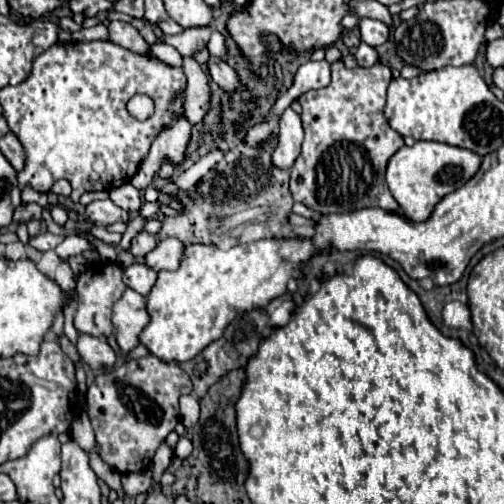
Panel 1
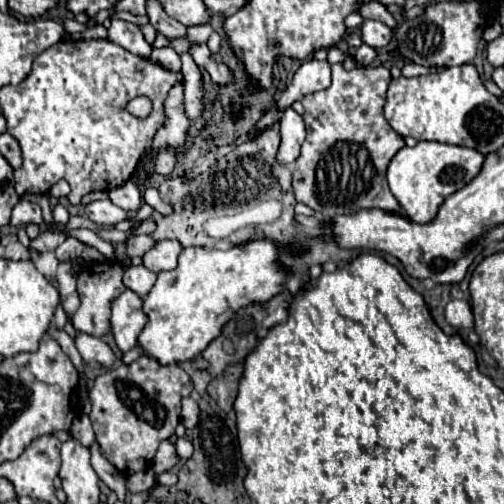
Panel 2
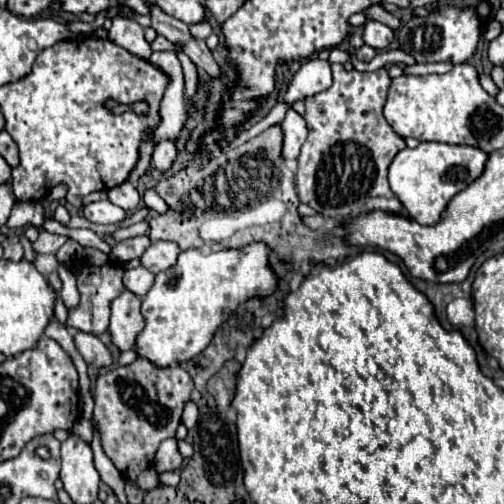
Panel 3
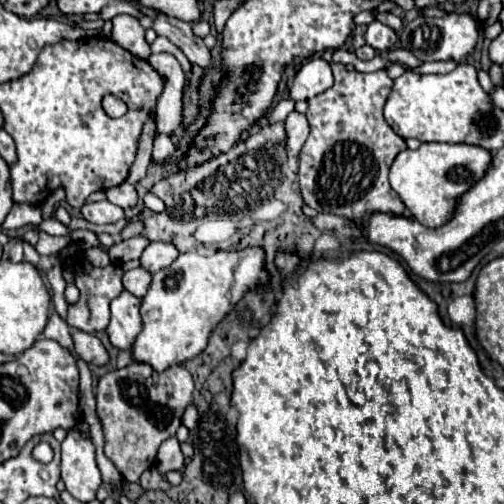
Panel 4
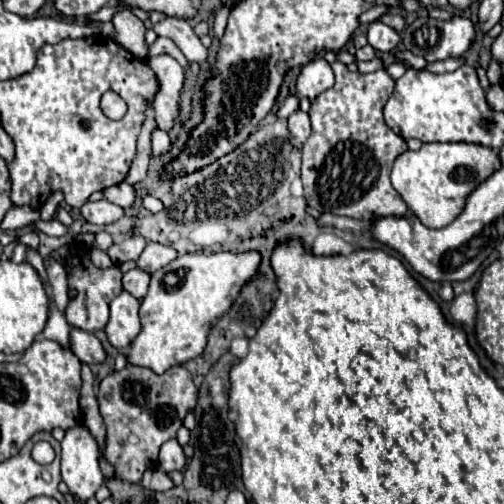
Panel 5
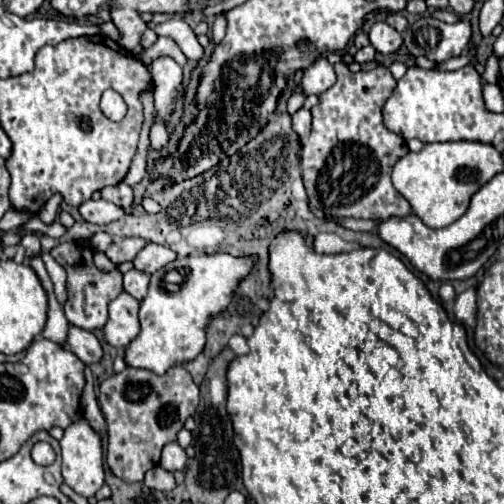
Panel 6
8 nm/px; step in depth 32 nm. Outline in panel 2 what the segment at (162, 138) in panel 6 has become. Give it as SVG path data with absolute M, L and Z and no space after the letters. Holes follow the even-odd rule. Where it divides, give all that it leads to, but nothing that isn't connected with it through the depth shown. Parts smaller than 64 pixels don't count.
M162 150L162 152L158 154L158 158L156 158L156 172L158 172L160 176L168 176L168 174L172 174L174 164L176 164L174 154L168 152L168 150Z

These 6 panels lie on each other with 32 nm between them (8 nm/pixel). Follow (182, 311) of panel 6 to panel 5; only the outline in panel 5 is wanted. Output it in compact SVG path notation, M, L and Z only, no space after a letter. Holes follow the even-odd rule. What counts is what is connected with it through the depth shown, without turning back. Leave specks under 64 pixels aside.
M216 252L216 254L184 254L172 264L152 274L148 294L140 306L142 330L128 350L128 362L146 366L156 374L164 374L174 364L184 364L196 358L206 348L206 338L212 324L228 312L244 284L258 274L260 252ZM166 274L176 274L178 284L166 286Z

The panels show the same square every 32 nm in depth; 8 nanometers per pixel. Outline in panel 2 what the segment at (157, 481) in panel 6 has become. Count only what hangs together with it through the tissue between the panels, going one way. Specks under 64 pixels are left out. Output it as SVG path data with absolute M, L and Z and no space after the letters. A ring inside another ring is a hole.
M144 470L144 472L136 472L132 476L126 476L126 490L128 492L148 492L156 486L156 476L154 470Z

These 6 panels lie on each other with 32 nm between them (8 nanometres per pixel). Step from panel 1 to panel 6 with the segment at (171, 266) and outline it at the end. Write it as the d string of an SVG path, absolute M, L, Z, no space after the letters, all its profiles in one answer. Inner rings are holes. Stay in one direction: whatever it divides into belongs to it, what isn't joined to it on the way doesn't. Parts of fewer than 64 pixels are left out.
M146 244L144 250L136 256L134 268L136 270L142 270L146 274L154 274L156 270L164 268L172 260L176 260L176 252L170 250L168 246L162 246L162 244Z

